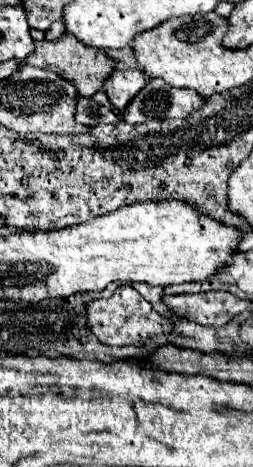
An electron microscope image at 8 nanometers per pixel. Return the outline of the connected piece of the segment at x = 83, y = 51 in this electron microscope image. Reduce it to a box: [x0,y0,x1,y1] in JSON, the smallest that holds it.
[28,33,116,95]

